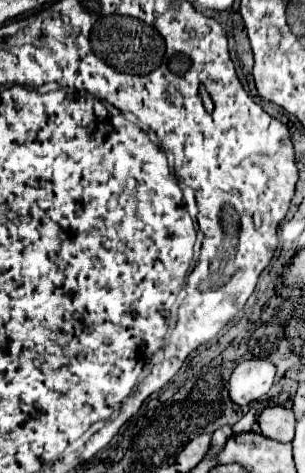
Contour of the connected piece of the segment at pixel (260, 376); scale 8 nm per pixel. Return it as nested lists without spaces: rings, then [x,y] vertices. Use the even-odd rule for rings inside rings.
[[[249,359],[239,363],[229,379],[229,395],[237,405],[261,399],[275,381],[275,365],[269,359]]]

